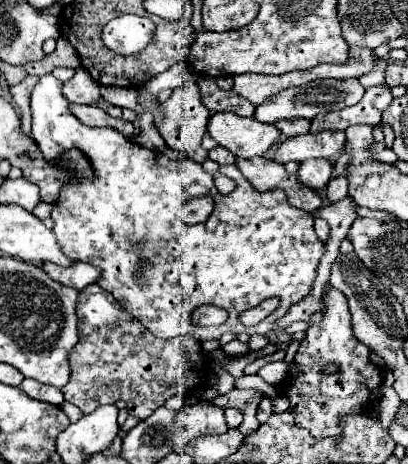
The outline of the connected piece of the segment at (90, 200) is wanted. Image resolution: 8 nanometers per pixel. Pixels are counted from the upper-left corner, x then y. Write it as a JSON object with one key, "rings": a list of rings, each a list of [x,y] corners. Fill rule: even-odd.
{"rings":[[[44,75],[40,77],[40,83],[34,87],[32,91],[32,99],[30,99],[30,109],[32,109],[32,139],[36,141],[38,149],[42,151],[44,159],[48,163],[58,163],[62,153],[68,151],[68,149],[78,149],[82,151],[88,159],[90,159],[90,165],[94,167],[94,179],[70,179],[66,181],[66,185],[62,185],[62,191],[60,191],[60,197],[58,201],[54,203],[54,209],[52,209],[52,221],[54,221],[54,235],[58,239],[58,245],[62,247],[62,251],[66,251],[66,255],[70,255],[70,259],[74,261],[84,261],[84,263],[90,263],[90,265],[96,265],[102,269],[100,277],[98,277],[98,285],[104,289],[104,291],[110,291],[114,295],[114,299],[118,299],[118,303],[122,303],[122,307],[126,307],[126,311],[130,311],[130,315],[134,315],[138,321],[144,323],[144,327],[154,335],[154,337],[160,337],[160,339],[172,339],[172,337],[178,337],[178,335],[184,335],[184,333],[190,333],[190,335],[196,335],[198,339],[202,339],[198,335],[198,327],[190,325],[190,315],[196,307],[200,305],[216,305],[216,307],[222,307],[228,311],[228,321],[222,325],[222,331],[234,331],[234,333],[248,333],[248,335],[254,335],[254,333],[260,333],[260,335],[266,335],[270,331],[270,327],[274,327],[274,323],[286,315],[288,307],[302,301],[306,295],[310,295],[310,287],[314,285],[314,279],[316,279],[316,269],[318,269],[318,259],[322,257],[322,247],[324,247],[324,241],[320,241],[314,233],[314,219],[306,213],[306,211],[298,211],[294,207],[290,207],[286,195],[282,195],[282,191],[266,191],[266,193],[260,193],[260,191],[254,191],[254,187],[250,187],[250,183],[246,183],[246,179],[242,179],[242,173],[238,171],[236,165],[224,165],[220,167],[222,173],[226,177],[230,177],[234,183],[236,183],[236,189],[230,193],[230,195],[222,195],[218,193],[218,189],[214,187],[214,179],[210,173],[206,173],[202,169],[202,165],[190,161],[190,159],[168,159],[164,153],[160,151],[152,151],[152,149],[146,149],[134,141],[130,141],[128,137],[122,137],[118,131],[110,129],[110,127],[102,127],[102,129],[94,129],[94,127],[86,127],[82,125],[68,109],[68,101],[64,99],[64,95],[60,93],[62,89],[62,83],[54,77],[54,75]],[[198,195],[210,195],[214,197],[216,205],[214,205],[214,211],[212,215],[208,217],[208,221],[204,223],[198,223],[198,225],[186,225],[178,219],[178,209],[184,205],[186,199],[192,199],[192,197],[198,197]],[[270,297],[278,297],[280,299],[280,309],[272,311],[260,325],[256,327],[248,327],[244,329],[244,325],[238,321],[238,315],[258,303],[262,303],[264,299],[270,299]]]}

